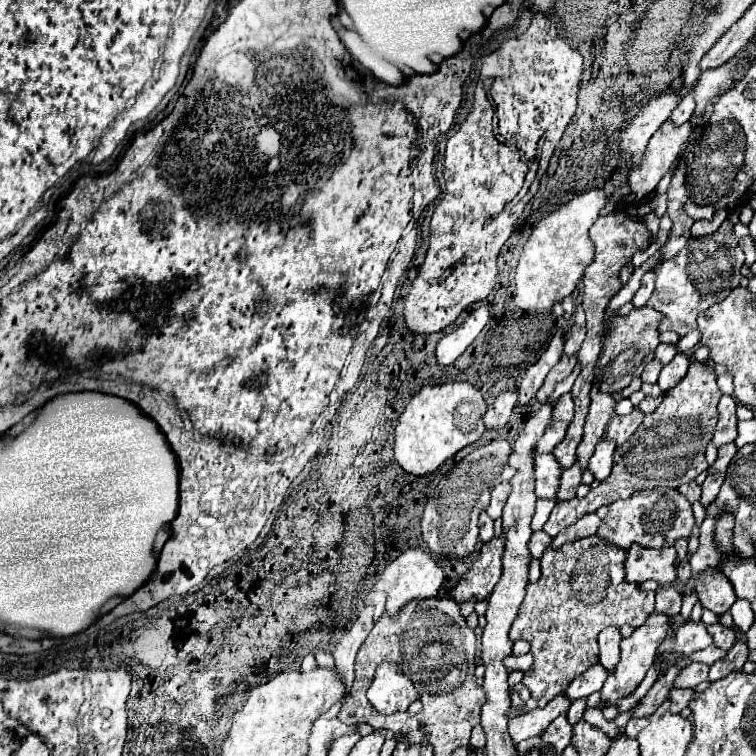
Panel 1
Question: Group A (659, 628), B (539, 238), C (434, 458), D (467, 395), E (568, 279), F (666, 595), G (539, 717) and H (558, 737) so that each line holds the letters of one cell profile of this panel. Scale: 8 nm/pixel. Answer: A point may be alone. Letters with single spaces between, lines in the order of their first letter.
A
B E
C D
F
G
H

